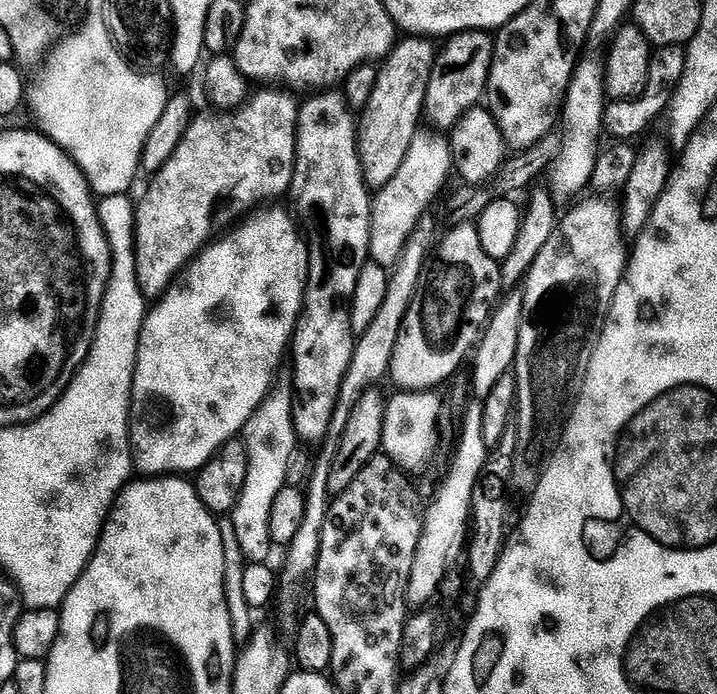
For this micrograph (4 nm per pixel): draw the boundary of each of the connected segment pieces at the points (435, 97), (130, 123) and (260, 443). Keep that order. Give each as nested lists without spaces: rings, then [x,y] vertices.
[[[471,28],[469,32],[457,32],[455,36],[447,41],[448,44],[442,48],[442,54],[437,55],[436,63],[432,66],[430,82],[428,83],[428,97],[424,99],[427,119],[432,119],[437,129],[450,130],[456,124],[458,118],[468,108],[479,105],[485,99],[488,90],[488,79],[492,69],[492,59],[496,49],[496,38],[491,31]]]
[[[96,16],[92,24],[81,23],[77,28],[77,32],[69,31],[51,49],[53,52],[44,60],[44,69],[37,74],[33,84],[31,81],[30,108],[32,104],[32,112],[40,123],[39,131],[68,153],[87,177],[89,187],[97,197],[123,196],[131,193],[140,159],[144,156],[144,143],[163,118],[168,96],[158,77],[143,76],[124,61],[125,53],[112,39],[106,16]]]
[[[256,410],[246,422],[242,439],[248,455],[246,486],[242,486],[242,494],[230,513],[230,519],[238,534],[238,544],[242,546],[245,561],[264,562],[274,551],[270,538],[270,509],[274,506],[274,498],[278,498],[280,491],[289,483],[290,476],[282,476],[284,446],[278,446],[278,436],[270,436],[268,410]]]

